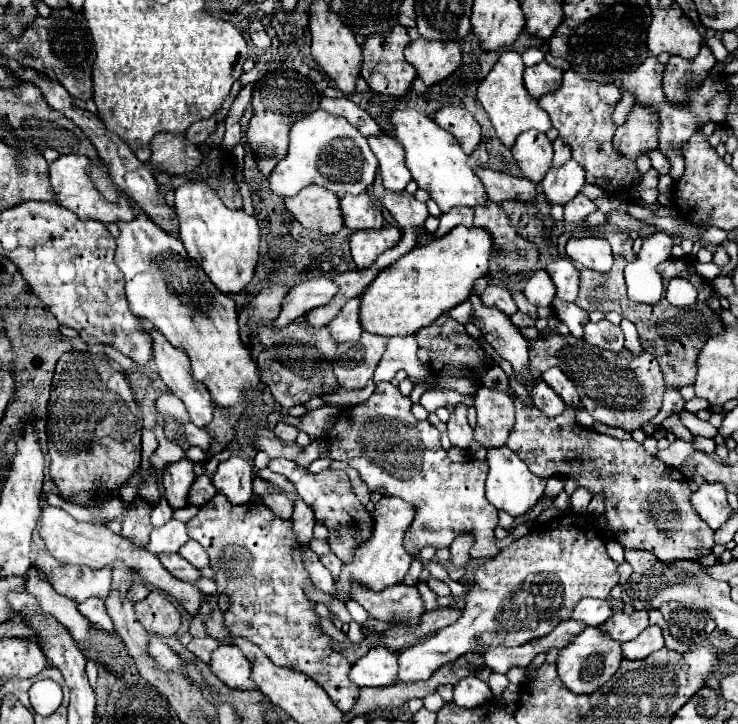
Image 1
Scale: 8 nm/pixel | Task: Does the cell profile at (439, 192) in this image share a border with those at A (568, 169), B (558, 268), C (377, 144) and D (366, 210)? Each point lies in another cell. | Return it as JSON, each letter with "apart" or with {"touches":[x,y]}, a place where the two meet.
{"A":"apart","B":"apart","C":{"touches":[404,153]},"D":"apart"}

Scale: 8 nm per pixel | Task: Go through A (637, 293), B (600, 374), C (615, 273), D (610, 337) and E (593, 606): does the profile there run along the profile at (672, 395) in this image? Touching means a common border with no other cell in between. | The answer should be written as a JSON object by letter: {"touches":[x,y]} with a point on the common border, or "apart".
{"A":"apart","B":{"touches":[661,404]},"C":{"touches":[672,384]},"D":"apart","E":"apart"}

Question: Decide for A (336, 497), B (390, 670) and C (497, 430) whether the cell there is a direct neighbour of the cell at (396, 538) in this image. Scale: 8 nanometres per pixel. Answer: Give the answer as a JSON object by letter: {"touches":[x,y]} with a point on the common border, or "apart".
{"A":{"touches":[364,541]},"B":"apart","C":"apart"}

